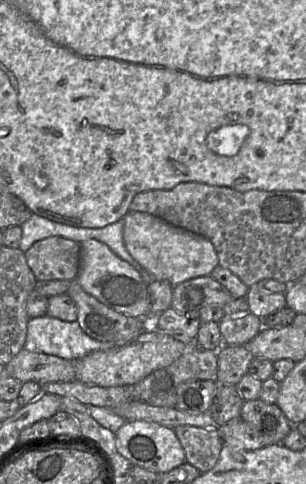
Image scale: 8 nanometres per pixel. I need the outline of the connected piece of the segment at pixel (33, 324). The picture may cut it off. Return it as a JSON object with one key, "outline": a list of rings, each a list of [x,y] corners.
{"outline":[[[44,315],[30,318],[24,348],[66,360],[78,360],[92,352],[118,347],[110,342],[97,341],[83,332],[79,323],[66,322]]]}

